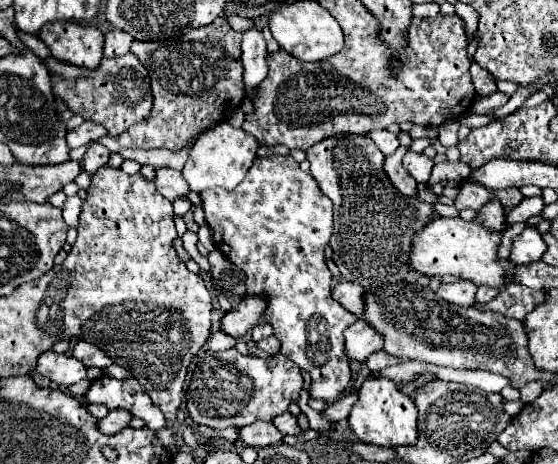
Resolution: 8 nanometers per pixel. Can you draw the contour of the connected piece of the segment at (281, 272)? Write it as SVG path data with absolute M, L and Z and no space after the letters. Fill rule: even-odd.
M267 155L257 157L253 167L249 169L247 177L233 189L207 189L199 193L201 205L205 211L205 219L209 229L213 231L215 247L219 247L225 257L243 269L247 277L247 295L263 295L267 299L265 307L265 321L273 325L275 337L281 341L281 353L295 361L297 367L305 369L311 375L311 389L309 395L325 401L335 401L339 393L347 387L351 379L349 359L345 355L345 339L343 331L357 321L357 317L345 311L333 297L331 297L331 271L327 269L323 255L333 233L333 203L325 197L319 185L313 181L309 173L299 169L299 163L289 155Z

